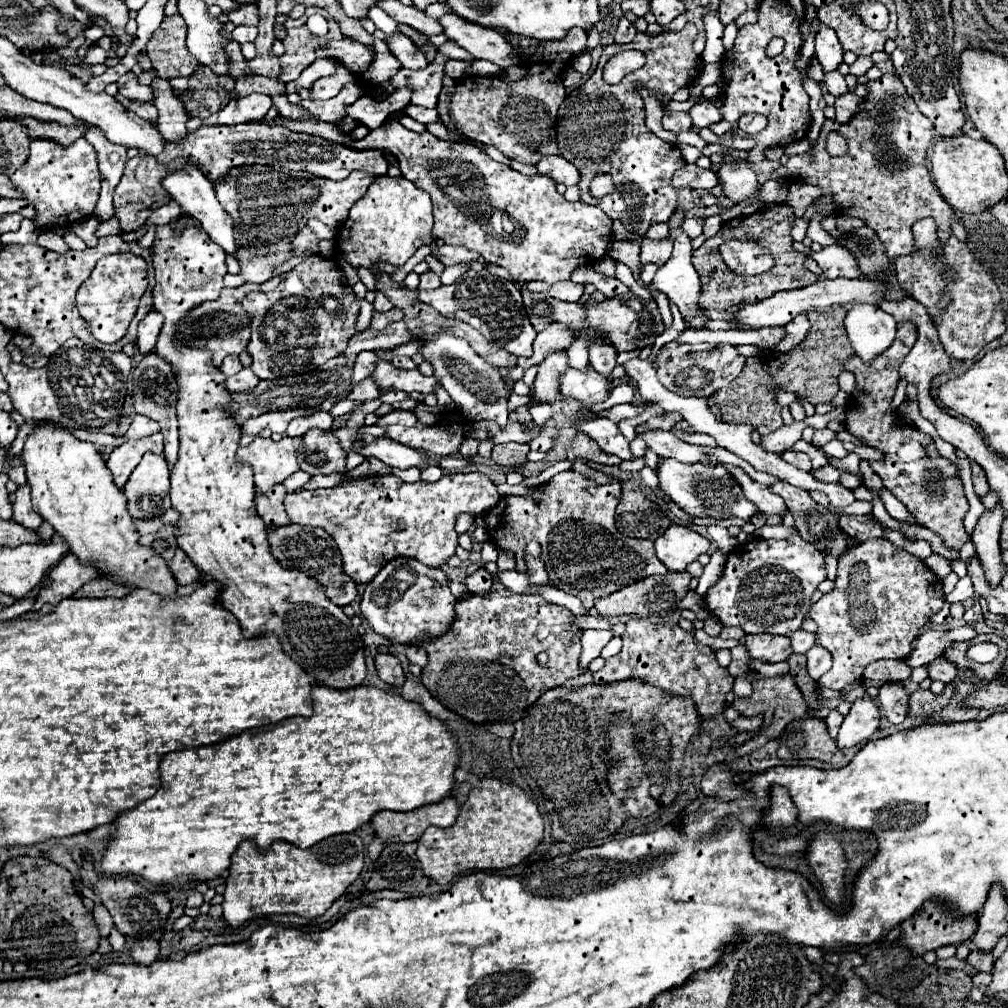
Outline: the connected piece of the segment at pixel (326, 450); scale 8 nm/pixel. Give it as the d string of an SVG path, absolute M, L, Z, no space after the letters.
M310 429L302 435L304 445L298 451L298 465L310 475L330 475L344 471L346 457L332 431Z

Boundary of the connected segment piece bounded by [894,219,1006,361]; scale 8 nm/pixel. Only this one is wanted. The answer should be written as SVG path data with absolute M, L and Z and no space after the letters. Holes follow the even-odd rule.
M920 219L912 229L916 235L918 251L908 257L898 257L894 261L898 271L898 283L910 289L914 299L930 311L944 351L958 361L974 359L990 341L1006 333L1006 313L998 285L992 275L984 271L982 263L976 261L974 253L966 247L966 243L958 241L954 235L938 253L934 219ZM944 291L952 295L952 303L946 311L940 311L940 315L936 315L936 301L940 295L944 295Z

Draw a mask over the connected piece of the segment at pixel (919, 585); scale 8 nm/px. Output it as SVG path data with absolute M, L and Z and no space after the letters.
M868 539L848 549L848 555L842 555L838 561L836 587L832 589L832 593L822 595L822 599L810 607L810 617L818 625L816 645L828 649L834 659L832 669L820 679L820 685L842 691L848 683L862 677L866 665L878 659L904 661L906 657L910 657L910 653L914 651L912 641L918 637L926 621L942 609L944 597L946 595L942 589L942 581L924 565L924 561L904 549L898 549L888 539Z

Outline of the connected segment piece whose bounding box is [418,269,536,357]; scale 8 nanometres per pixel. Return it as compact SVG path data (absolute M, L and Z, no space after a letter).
M472 269L472 271L464 273L456 283L442 285L432 291L420 291L418 297L422 303L432 305L442 317L460 319L460 321L472 325L486 339L494 341L496 345L504 347L506 351L510 351L514 355L524 355L524 357L532 355L532 341L536 339L536 331L534 331L532 323L528 321L528 317L522 315L526 311L522 305L520 289L514 283L510 283L498 275L492 275L486 269L482 269L482 271Z

